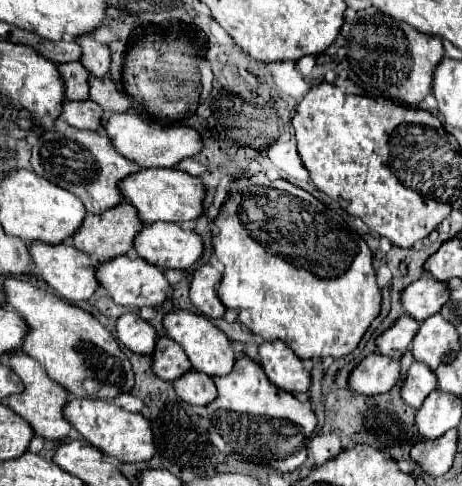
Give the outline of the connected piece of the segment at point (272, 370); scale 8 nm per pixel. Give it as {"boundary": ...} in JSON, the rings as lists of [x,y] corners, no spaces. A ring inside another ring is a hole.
{"boundary":[[[262,342],[258,354],[260,364],[272,384],[292,394],[308,392],[310,374],[304,370],[302,360],[284,342]]]}

